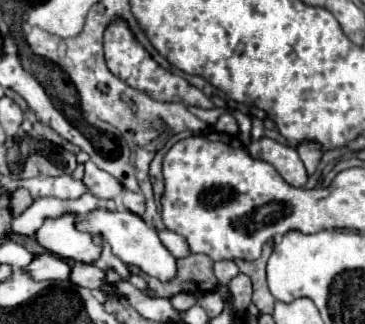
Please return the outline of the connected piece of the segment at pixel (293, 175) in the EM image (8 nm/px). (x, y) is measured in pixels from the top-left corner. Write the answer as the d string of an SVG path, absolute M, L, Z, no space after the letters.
M261 138L261 140L253 140L247 146L249 154L257 160L265 160L271 166L275 166L275 170L291 184L291 186L305 186L307 182L307 172L305 166L297 154L297 150L293 146L281 144L277 140L271 138Z

